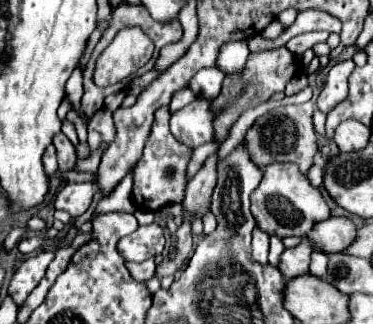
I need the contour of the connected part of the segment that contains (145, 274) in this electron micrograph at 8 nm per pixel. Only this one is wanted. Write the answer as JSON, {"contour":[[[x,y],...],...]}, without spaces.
{"contour":[[[147,259],[145,263],[133,263],[129,261],[127,263],[127,269],[131,271],[131,275],[137,279],[137,281],[147,281],[151,277],[155,277],[155,261],[153,259]]]}

